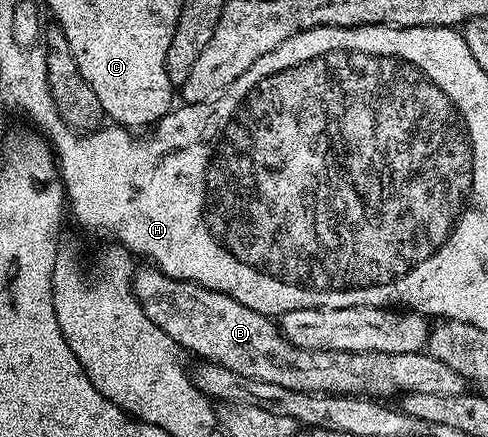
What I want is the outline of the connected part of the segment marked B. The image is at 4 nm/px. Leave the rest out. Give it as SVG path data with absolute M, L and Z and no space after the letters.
M154 267L143 268L147 269L134 270L133 288L145 315L149 315L180 350L188 349L199 359L229 367L229 371L237 371L242 377L277 383L277 387L289 387L302 393L362 395L372 399L391 399L387 397L394 393L462 397L468 392L467 378L441 363L441 359L433 359L429 352L305 351L290 345L272 318L237 303L237 299L203 285L194 285L192 281L178 281Z

